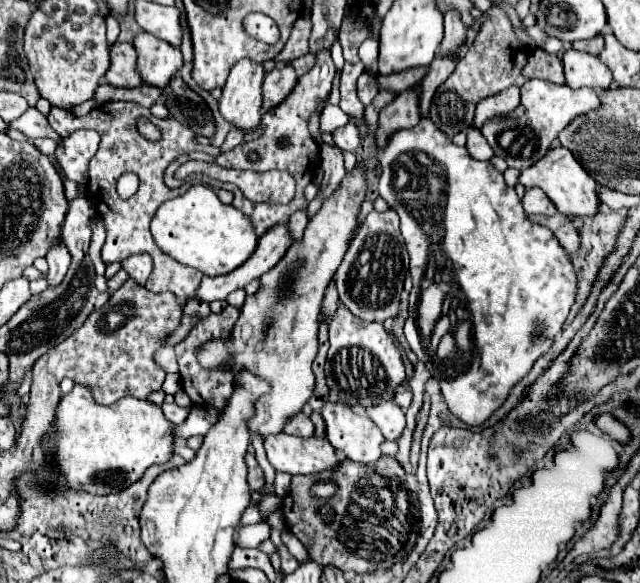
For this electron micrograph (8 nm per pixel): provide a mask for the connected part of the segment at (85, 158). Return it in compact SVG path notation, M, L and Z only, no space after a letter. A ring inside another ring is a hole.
M76 130L68 138L62 138L62 142L56 148L56 162L58 162L58 166L64 170L64 174L70 180L74 180L78 184L86 184L88 182L88 162L96 154L98 142L100 142L100 136L94 130Z

